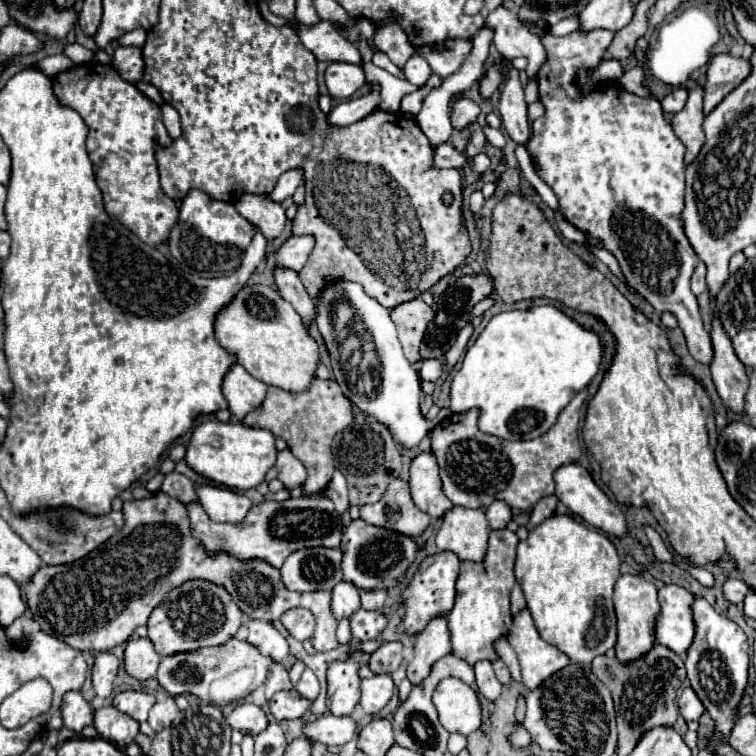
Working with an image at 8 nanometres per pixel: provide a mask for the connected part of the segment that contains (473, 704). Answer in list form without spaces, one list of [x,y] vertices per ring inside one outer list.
[[[445,678],[433,692],[433,704],[439,712],[439,722],[449,732],[471,734],[481,726],[481,706],[471,686],[459,678]]]

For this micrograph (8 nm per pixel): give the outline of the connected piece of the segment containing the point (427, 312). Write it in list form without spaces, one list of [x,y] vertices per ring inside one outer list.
[[[419,298],[403,302],[401,306],[391,310],[391,320],[397,326],[399,340],[411,364],[421,360],[421,354],[419,354],[421,340],[425,336],[427,326],[433,322],[433,318],[435,318],[435,312],[431,310],[431,306]]]

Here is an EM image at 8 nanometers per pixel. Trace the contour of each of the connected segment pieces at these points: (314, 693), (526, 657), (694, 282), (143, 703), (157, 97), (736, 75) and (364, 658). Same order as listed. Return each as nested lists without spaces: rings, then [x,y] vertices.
[[[305,670],[303,676],[301,676],[301,680],[295,684],[295,688],[297,688],[297,692],[299,692],[303,698],[307,698],[307,700],[313,702],[313,700],[319,696],[319,680],[317,680],[317,676],[313,674],[313,670]]]
[[[527,608],[513,618],[507,640],[517,654],[521,678],[525,688],[529,690],[539,688],[549,676],[553,676],[555,672],[569,664],[569,658],[565,658],[565,654],[561,654],[555,646],[549,646],[537,634],[533,618]]]
[[[699,262],[693,276],[691,276],[691,290],[695,296],[703,294],[705,292],[705,264]]]
[[[127,690],[127,692],[119,692],[113,698],[113,706],[125,714],[129,714],[131,718],[135,718],[137,722],[145,722],[147,714],[151,710],[151,706],[155,704],[155,696],[147,694],[147,692],[135,692],[135,690]]]
[[[141,80],[141,82],[137,82],[135,86],[137,86],[137,88],[139,88],[147,98],[151,98],[155,104],[159,104],[159,106],[161,106],[161,104],[165,104],[165,102],[163,102],[163,98],[161,98],[161,94],[159,94],[159,90],[157,90],[153,84],[147,84],[147,82],[143,82],[143,80]]]
[[[719,54],[709,62],[707,82],[703,86],[703,112],[709,114],[733,88],[737,88],[749,76],[749,62],[733,58],[731,54]]]
[[[353,654],[347,660],[331,662],[327,670],[327,710],[333,716],[349,716],[359,702],[357,668],[369,662],[369,654]]]

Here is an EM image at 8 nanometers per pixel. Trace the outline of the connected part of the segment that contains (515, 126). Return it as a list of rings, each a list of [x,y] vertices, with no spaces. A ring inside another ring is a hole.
[[[509,68],[507,72],[507,82],[503,84],[499,100],[499,114],[511,140],[519,146],[527,146],[531,138],[531,124],[527,118],[527,102],[519,82],[519,72],[515,68]]]

